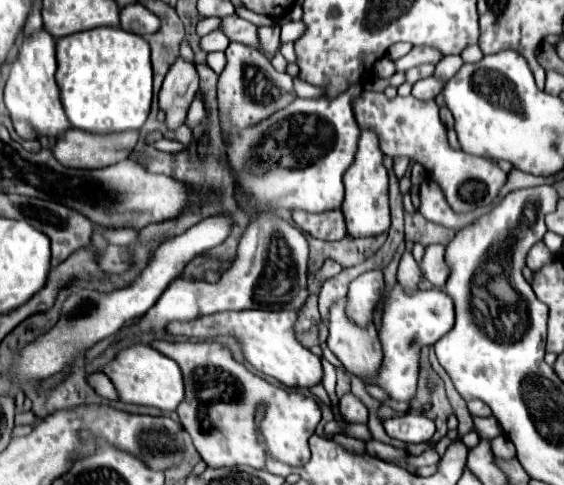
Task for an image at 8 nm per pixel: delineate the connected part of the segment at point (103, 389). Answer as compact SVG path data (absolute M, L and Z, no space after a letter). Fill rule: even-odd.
M94 371L94 373L90 373L90 375L86 375L86 381L88 381L88 385L100 395L100 397L104 397L104 399L110 399L110 401L114 401L114 399L118 399L118 395L116 395L116 389L114 389L114 385L112 385L112 381L104 375L104 373L100 373L100 371Z

